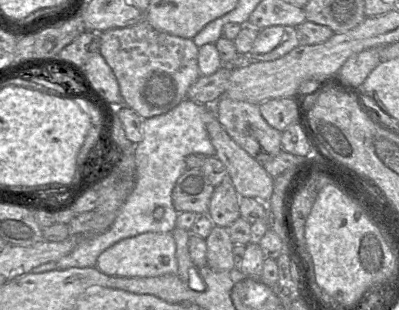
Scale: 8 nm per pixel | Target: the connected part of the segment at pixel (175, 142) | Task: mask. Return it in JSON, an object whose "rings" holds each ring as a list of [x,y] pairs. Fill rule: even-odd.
{"rings":[[[185,98],[169,112],[143,120],[142,140],[134,146],[137,182],[133,191],[119,209],[111,227],[103,233],[81,238],[70,254],[56,262],[56,270],[95,267],[98,256],[123,239],[143,233],[173,232],[178,211],[172,202],[172,191],[179,177],[187,170],[186,157],[191,154],[216,155],[204,123],[204,114],[208,109],[213,107]],[[157,207],[163,207],[165,210],[161,220],[153,217]]]}

